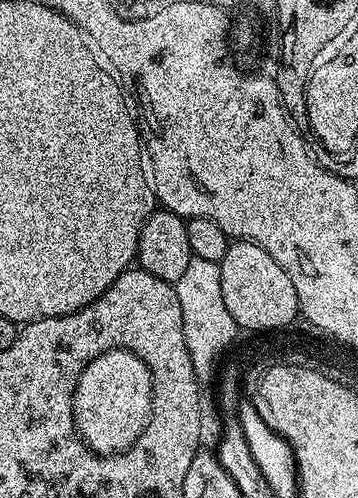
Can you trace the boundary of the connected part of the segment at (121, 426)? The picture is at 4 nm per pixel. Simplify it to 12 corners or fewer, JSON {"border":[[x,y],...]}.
{"border":[[124,342],[84,360],[78,424],[100,450],[154,422],[154,364]]}

